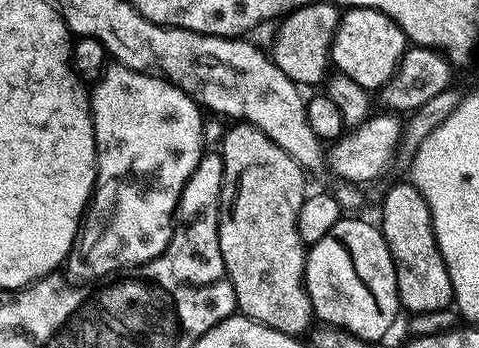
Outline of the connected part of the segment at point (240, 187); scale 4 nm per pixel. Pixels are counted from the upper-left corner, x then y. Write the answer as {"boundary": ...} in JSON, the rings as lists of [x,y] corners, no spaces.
{"boundary":[[[243,123],[233,124],[233,129],[218,146],[224,158],[224,182],[220,192],[220,222],[218,243],[222,247],[225,273],[229,269],[304,269],[306,246],[298,235],[298,211],[306,196],[305,170],[278,143],[271,141],[258,127]]]}

